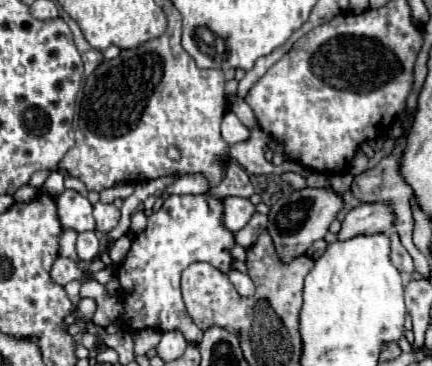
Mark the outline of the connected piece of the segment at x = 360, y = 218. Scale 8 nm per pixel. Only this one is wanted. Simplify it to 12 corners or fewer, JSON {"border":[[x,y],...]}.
{"border":[[388,202],[350,210],[338,240],[394,230]]}

